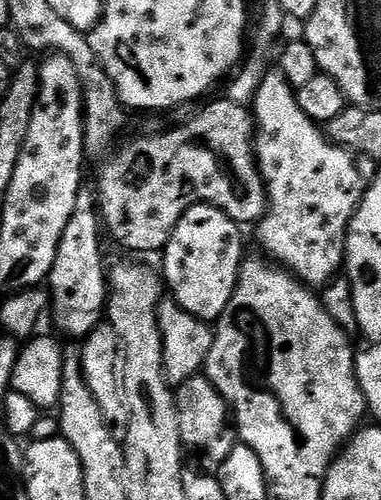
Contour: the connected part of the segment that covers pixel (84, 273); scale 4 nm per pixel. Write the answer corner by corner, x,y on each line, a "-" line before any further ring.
82,187
78,192
76,198
76,210
72,210
72,218
68,218
68,226
62,228
62,237
60,238
60,246
58,247
58,253
56,254
56,262
52,266
48,277
48,300
52,305
52,316
54,312
54,320
58,323
58,328
66,336
79,336
79,338
85,338
90,335
92,329
98,324
103,323
104,313
108,308
108,268
107,265
102,265
102,240
98,237
98,228
100,232
100,212
96,207
96,196
93,191
89,192
89,187

